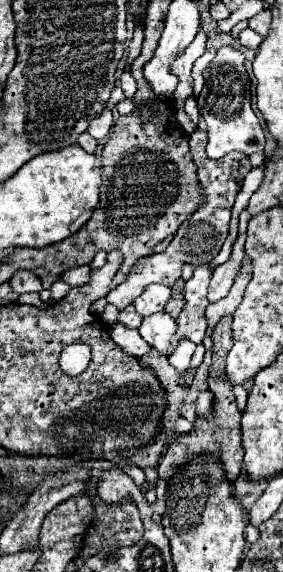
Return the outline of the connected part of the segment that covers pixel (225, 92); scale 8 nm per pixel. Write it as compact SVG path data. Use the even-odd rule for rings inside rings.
M222 46L214 60L204 70L204 88L200 92L198 108L208 130L208 158L222 158L230 152L242 152L246 156L264 150L264 132L260 120L250 108L250 80L244 68L244 54L234 46Z

